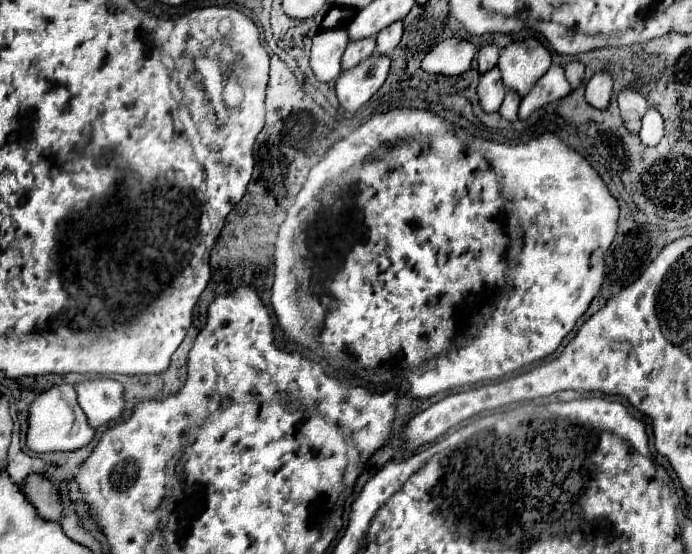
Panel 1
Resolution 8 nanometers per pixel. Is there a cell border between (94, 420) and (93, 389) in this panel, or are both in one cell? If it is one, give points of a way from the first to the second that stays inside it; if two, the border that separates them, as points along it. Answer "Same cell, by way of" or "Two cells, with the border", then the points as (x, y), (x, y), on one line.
Same cell, by way of (98, 405)

